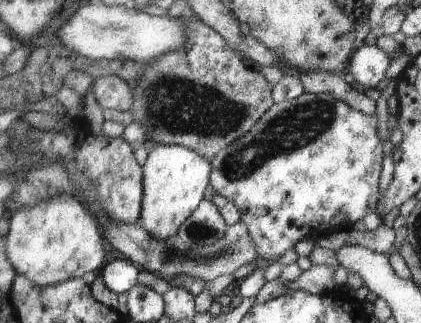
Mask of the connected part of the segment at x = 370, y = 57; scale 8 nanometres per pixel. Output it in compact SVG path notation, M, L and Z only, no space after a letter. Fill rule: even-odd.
M364 43L351 58L348 71L355 81L365 87L377 87L391 65L389 52L380 49L376 45Z

